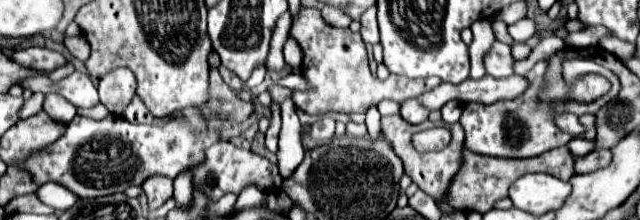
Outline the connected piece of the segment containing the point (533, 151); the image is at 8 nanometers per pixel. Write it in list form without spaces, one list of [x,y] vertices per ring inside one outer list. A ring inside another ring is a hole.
[[[582,59],[575,65],[575,80],[581,75],[586,73],[599,73],[604,76],[611,83],[610,91],[597,99],[596,101],[584,104],[573,101],[565,102],[564,104],[550,108],[542,103],[534,103],[538,101],[536,95],[542,89],[542,75],[546,71],[542,71],[542,61],[536,63],[534,69],[526,75],[526,79],[530,81],[530,89],[520,95],[514,101],[496,101],[492,105],[480,105],[480,103],[466,103],[460,123],[466,131],[466,141],[464,147],[472,153],[478,155],[488,155],[488,157],[536,157],[542,155],[550,149],[562,147],[566,145],[572,135],[560,131],[554,121],[552,121],[552,113],[570,112],[580,117],[584,114],[596,114],[602,107],[614,101],[620,91],[620,81],[616,74],[612,73],[609,69],[597,64],[594,60]]]

